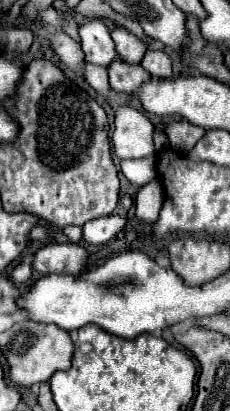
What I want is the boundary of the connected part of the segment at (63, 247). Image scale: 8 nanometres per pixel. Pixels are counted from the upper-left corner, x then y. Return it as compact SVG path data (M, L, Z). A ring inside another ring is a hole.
M50 243L36 251L34 255L34 271L40 275L50 273L80 273L86 263L86 249L72 243Z

